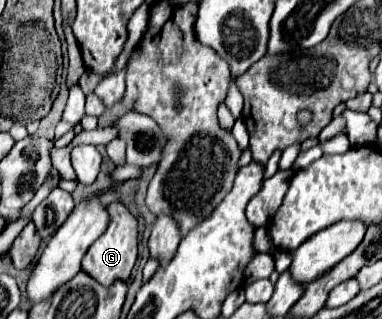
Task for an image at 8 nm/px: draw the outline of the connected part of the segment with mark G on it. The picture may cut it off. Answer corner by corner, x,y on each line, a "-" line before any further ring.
116,202
108,206
108,214
110,214
110,226
108,226
106,234
102,234
88,248
88,252
82,260
82,272
92,276
102,286
110,286
116,280
126,282
130,278
132,268
136,264
136,258
138,258
138,222
136,222
136,218
128,212
126,206
116,204

